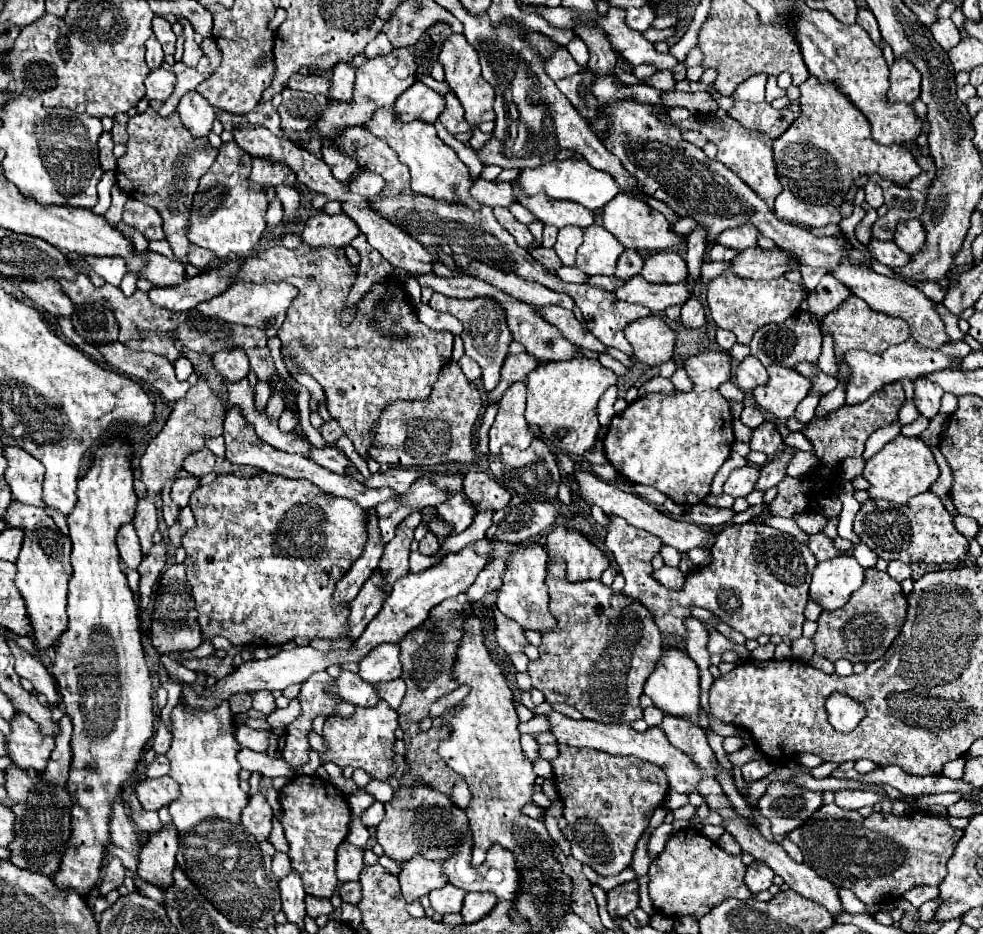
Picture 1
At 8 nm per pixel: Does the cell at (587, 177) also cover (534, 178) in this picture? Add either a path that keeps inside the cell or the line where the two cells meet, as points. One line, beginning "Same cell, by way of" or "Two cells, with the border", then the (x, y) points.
Same cell, by way of (577, 183)

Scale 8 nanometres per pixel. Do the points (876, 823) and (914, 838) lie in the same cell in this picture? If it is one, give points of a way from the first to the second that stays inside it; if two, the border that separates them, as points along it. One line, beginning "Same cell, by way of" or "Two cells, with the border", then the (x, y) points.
Same cell, by way of (895, 830)

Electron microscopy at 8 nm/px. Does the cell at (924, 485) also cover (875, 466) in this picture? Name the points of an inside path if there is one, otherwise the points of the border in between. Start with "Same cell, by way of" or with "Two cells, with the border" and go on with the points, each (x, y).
Same cell, by way of (920, 471), (897, 463)

